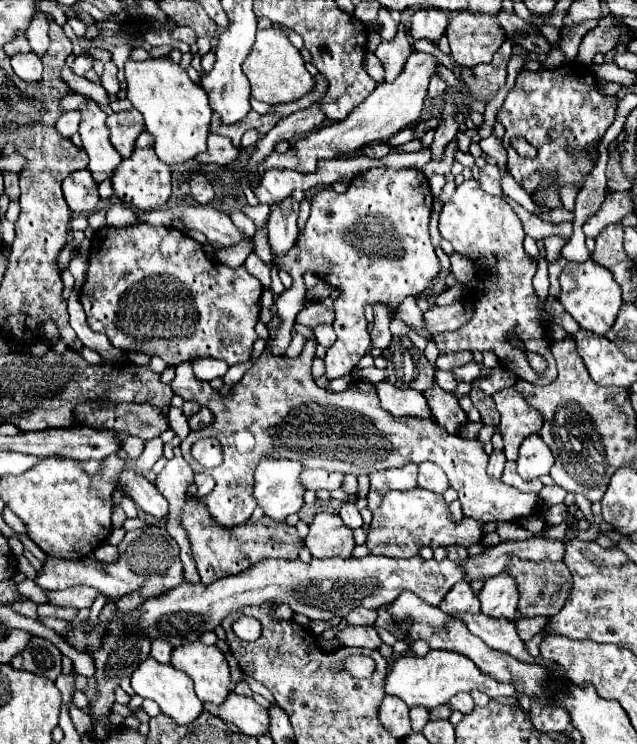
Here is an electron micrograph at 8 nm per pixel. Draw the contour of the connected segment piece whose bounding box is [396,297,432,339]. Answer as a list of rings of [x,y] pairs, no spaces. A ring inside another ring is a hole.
[[[406,297],[406,299],[400,303],[400,307],[396,309],[396,317],[402,319],[408,327],[416,329],[422,337],[432,339],[432,337],[424,331],[424,327],[422,327],[422,311],[420,311],[420,307],[416,305],[416,297]]]

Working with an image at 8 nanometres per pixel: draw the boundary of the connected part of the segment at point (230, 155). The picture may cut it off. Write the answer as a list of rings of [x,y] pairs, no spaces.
[[[210,135],[208,137],[208,151],[204,155],[198,155],[196,161],[200,163],[218,163],[222,167],[232,165],[240,157],[240,147],[232,143],[232,139],[222,135]]]

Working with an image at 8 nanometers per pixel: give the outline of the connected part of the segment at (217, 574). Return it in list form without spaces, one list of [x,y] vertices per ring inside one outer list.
[[[198,497],[186,499],[184,511],[182,511],[182,525],[188,531],[192,555],[194,555],[202,585],[210,585],[222,577],[248,571],[254,563],[264,559],[298,559],[298,551],[304,547],[304,541],[300,539],[296,527],[290,527],[286,523],[272,523],[272,519],[268,517],[262,517],[258,523],[248,521],[234,529],[222,529],[212,521],[208,511],[200,507]]]

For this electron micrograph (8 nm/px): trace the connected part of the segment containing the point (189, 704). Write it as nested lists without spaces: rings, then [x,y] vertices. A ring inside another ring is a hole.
[[[148,657],[144,663],[140,663],[140,667],[132,673],[132,689],[140,697],[156,701],[160,705],[160,711],[164,715],[168,715],[170,719],[174,719],[174,723],[180,727],[192,725],[198,719],[198,715],[204,711],[202,701],[194,693],[192,679],[188,679],[188,675],[174,669],[172,665],[156,663],[156,659],[152,659],[152,657]]]

